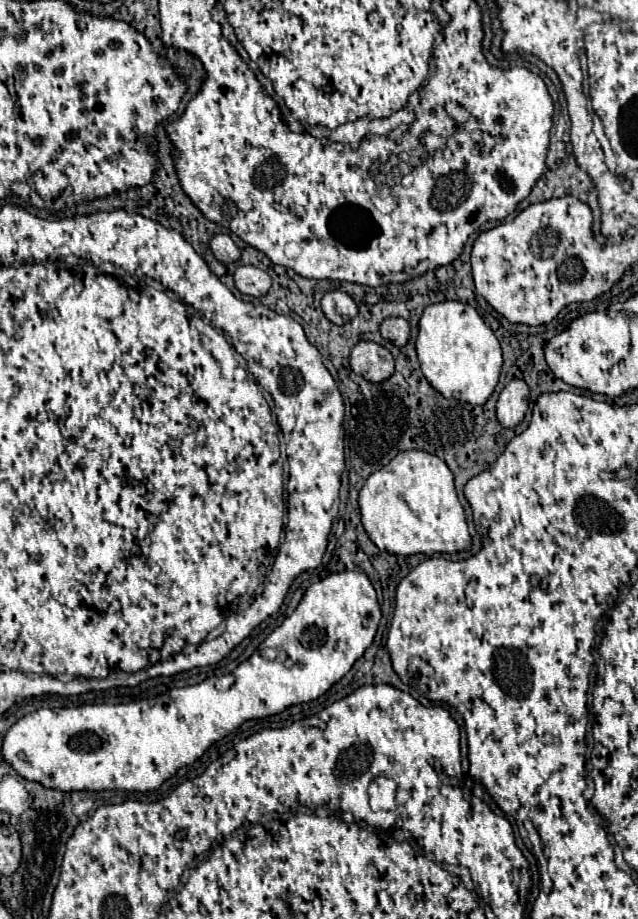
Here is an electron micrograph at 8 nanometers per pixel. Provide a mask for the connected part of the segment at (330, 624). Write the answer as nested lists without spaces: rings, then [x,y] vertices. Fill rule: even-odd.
[[[361,571],[333,573],[313,583],[299,607],[261,643],[261,647],[235,669],[235,683],[229,691],[217,691],[213,679],[203,683],[171,689],[155,699],[143,699],[125,705],[83,705],[75,709],[37,709],[23,715],[3,735],[3,759],[27,781],[41,783],[47,789],[67,791],[153,791],[181,767],[197,761],[215,741],[235,731],[249,719],[263,719],[283,709],[313,701],[331,689],[365,653],[373,643],[381,621],[381,607],[377,593]],[[265,649],[275,649],[277,657],[267,659],[261,655]]]

